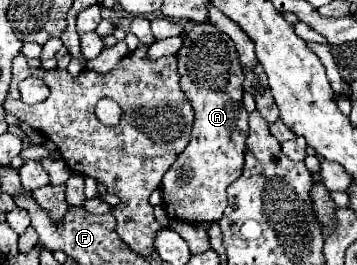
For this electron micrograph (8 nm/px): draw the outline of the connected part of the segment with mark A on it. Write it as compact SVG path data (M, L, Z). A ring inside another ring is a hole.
M208 21L196 23L188 31L184 41L186 41L184 47L178 51L178 71L182 75L180 85L194 107L196 119L192 125L192 137L188 147L176 157L172 167L162 177L162 195L164 195L166 213L170 219L178 219L186 223L212 223L222 219L222 213L226 209L226 187L242 175L242 167L244 167L244 145L248 135L248 111L242 105L244 75L238 63L234 41L228 35L220 33Z

